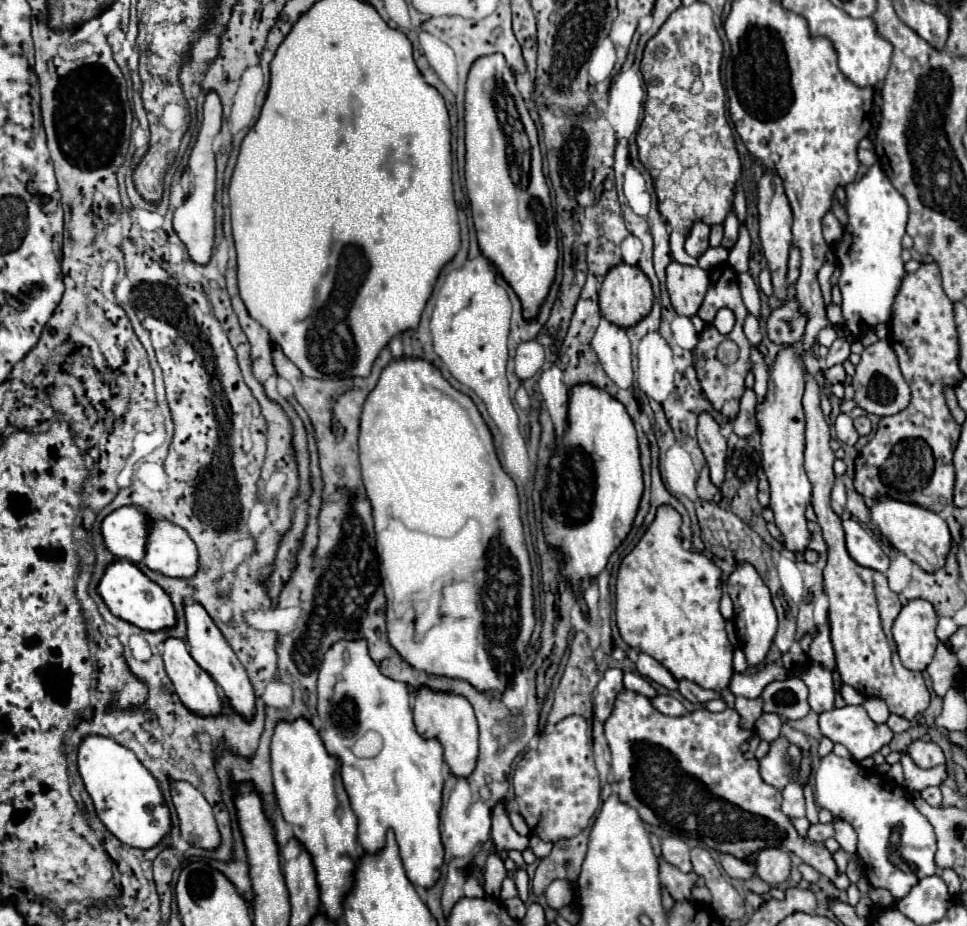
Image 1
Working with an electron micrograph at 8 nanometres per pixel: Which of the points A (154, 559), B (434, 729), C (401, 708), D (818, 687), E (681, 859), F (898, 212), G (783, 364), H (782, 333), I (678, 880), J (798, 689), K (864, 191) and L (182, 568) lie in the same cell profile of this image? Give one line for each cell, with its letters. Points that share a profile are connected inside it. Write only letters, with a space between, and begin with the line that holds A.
A L
B
C
D
E
F K
G
H
I
J

